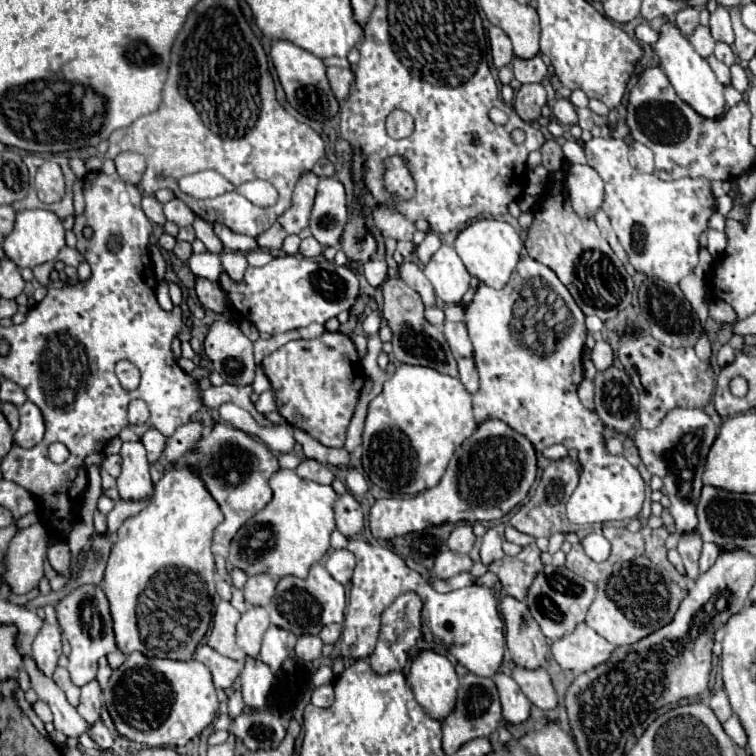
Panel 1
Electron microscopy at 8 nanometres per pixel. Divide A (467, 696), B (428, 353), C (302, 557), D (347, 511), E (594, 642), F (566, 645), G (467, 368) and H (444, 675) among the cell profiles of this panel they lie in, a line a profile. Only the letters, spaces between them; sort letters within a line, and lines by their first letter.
A
B
C
D
E F
G
H

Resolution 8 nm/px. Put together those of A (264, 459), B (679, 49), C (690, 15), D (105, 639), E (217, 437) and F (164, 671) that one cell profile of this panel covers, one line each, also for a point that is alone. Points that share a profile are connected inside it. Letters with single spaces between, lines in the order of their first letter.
A E
B
C
D
F

